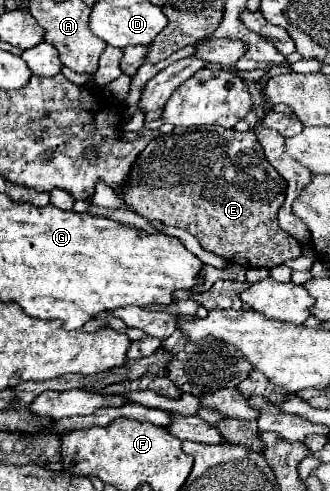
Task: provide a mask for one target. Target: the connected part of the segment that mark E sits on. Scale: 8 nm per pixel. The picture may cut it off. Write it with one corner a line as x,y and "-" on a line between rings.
175,127
171,133
167,135
161,135
159,139
151,141
147,145
147,149
139,155
139,161
135,163
135,169
131,169
131,177
127,179
127,185
123,189
123,193
119,195
125,205
129,205
133,211
137,211
139,215
143,215
145,219
153,221
161,221
163,225
171,225
171,227
179,227
179,229
185,229
189,231
205,251
211,251
219,257
225,257
229,263
235,263
235,265
243,265
243,267
277,267
277,265
283,265
287,259
295,259
301,255
301,245
289,235
285,233
279,223
277,223
277,211
279,207
283,205
283,199
285,199
285,191
287,189
287,183
283,181
283,177
279,177
279,173
269,165
269,161
263,157
263,149
255,137
253,131
235,131
235,129
223,129
223,127

